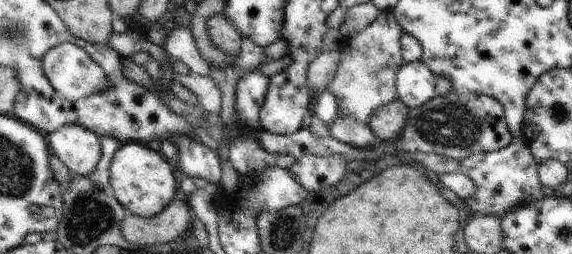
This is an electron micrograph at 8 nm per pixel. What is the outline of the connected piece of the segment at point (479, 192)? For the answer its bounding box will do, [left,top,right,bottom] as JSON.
[460,137,543,215]

